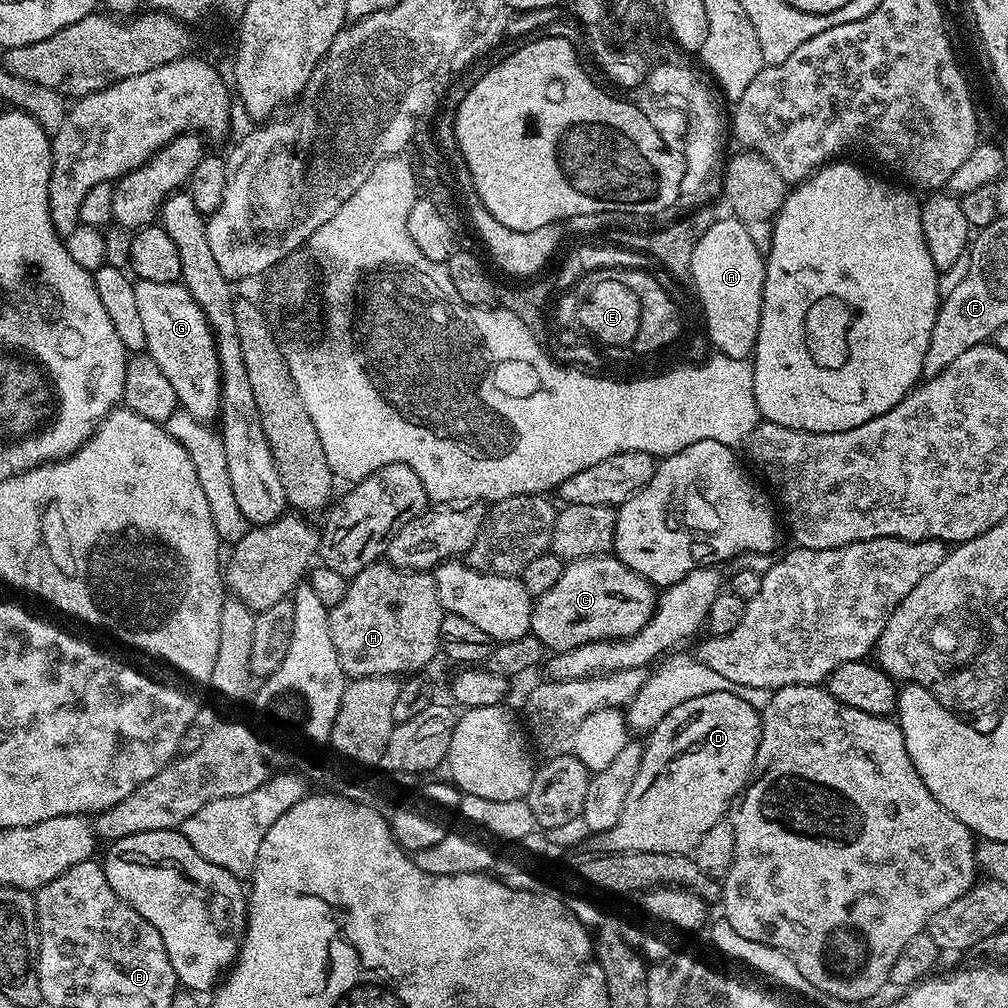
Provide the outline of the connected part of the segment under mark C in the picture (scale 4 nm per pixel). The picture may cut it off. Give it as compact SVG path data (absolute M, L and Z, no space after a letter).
M614 554L587 556L565 563L562 578L546 594L535 597L532 631L553 653L569 652L599 640L627 640L656 613L657 589Z

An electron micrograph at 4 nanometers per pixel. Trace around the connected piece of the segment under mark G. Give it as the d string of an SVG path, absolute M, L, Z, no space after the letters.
M136 280L134 298L138 302L142 326L146 330L146 351L154 358L154 362L158 362L158 367L161 368L162 374L166 374L170 386L174 386L177 405L194 418L205 422L215 421L220 414L220 363L216 353L216 335L208 324L202 306L194 302L190 290L182 282L171 284Z

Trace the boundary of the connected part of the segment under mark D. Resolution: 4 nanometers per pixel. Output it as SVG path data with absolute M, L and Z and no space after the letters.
M729 690L690 698L690 702L674 706L674 710L670 710L670 714L666 714L666 718L652 729L644 744L638 778L634 778L634 786L630 786L630 794L626 794L622 818L609 832L603 833L605 853L692 854L698 842L702 842L706 830L729 815L734 801L743 793L753 775L762 719L758 708L735 694L740 695Z

